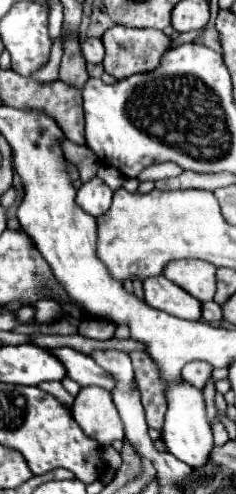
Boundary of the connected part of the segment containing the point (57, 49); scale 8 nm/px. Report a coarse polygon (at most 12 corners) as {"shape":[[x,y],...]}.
{"shape":[[62,39],[54,41],[52,57],[42,71],[32,77],[36,81],[58,79]]}

